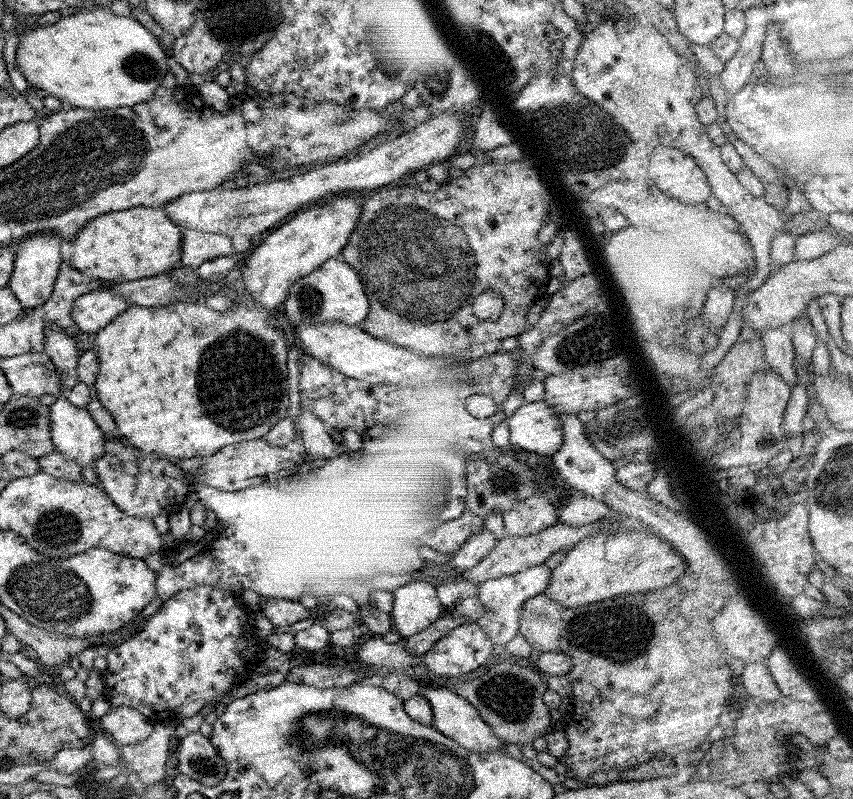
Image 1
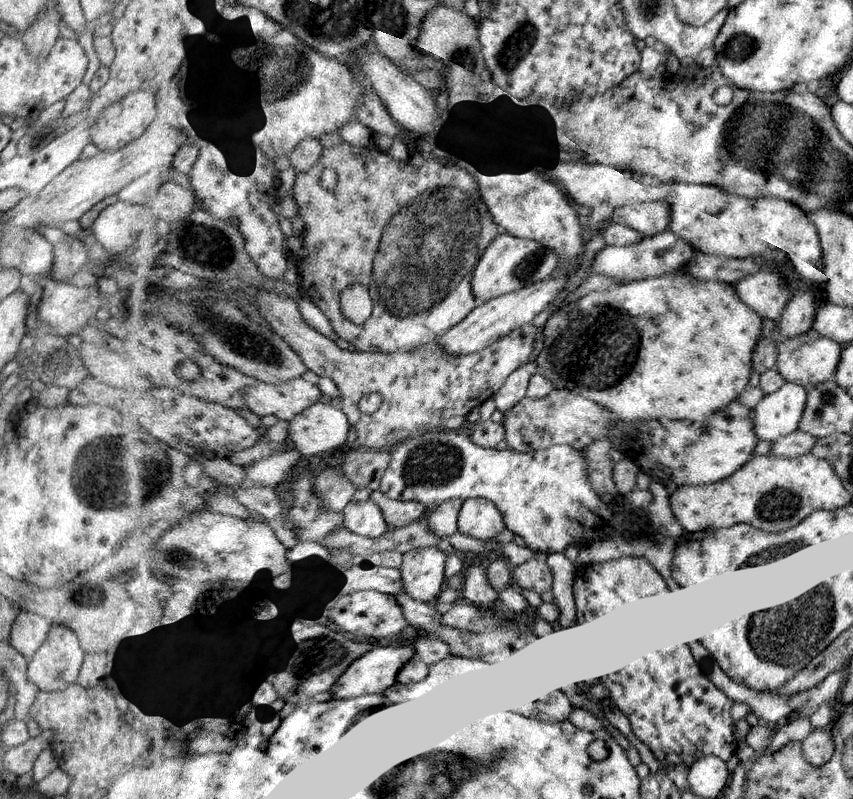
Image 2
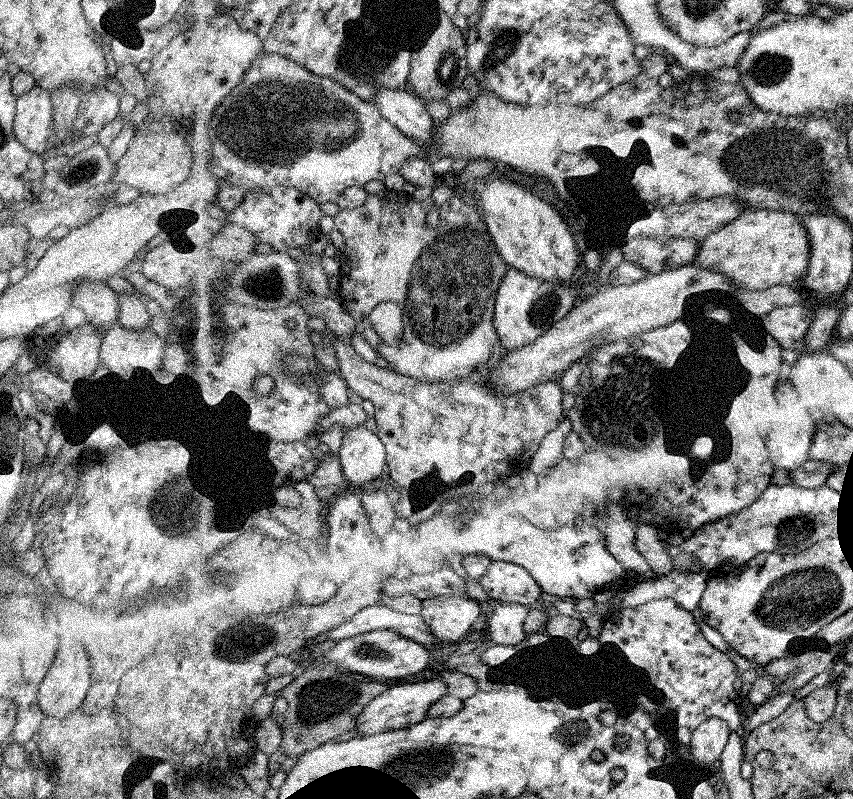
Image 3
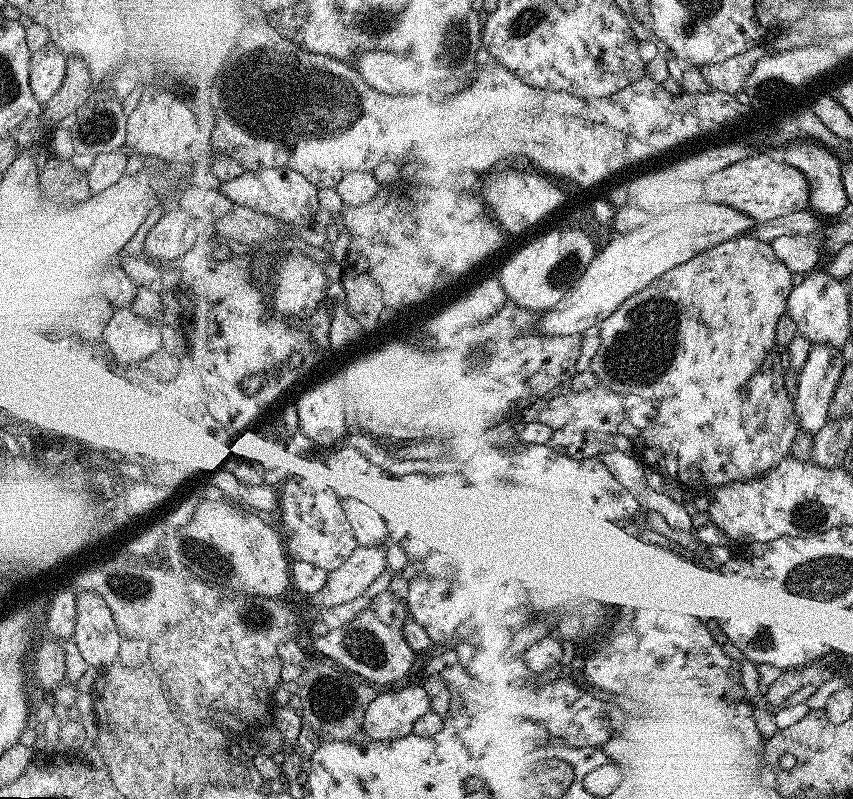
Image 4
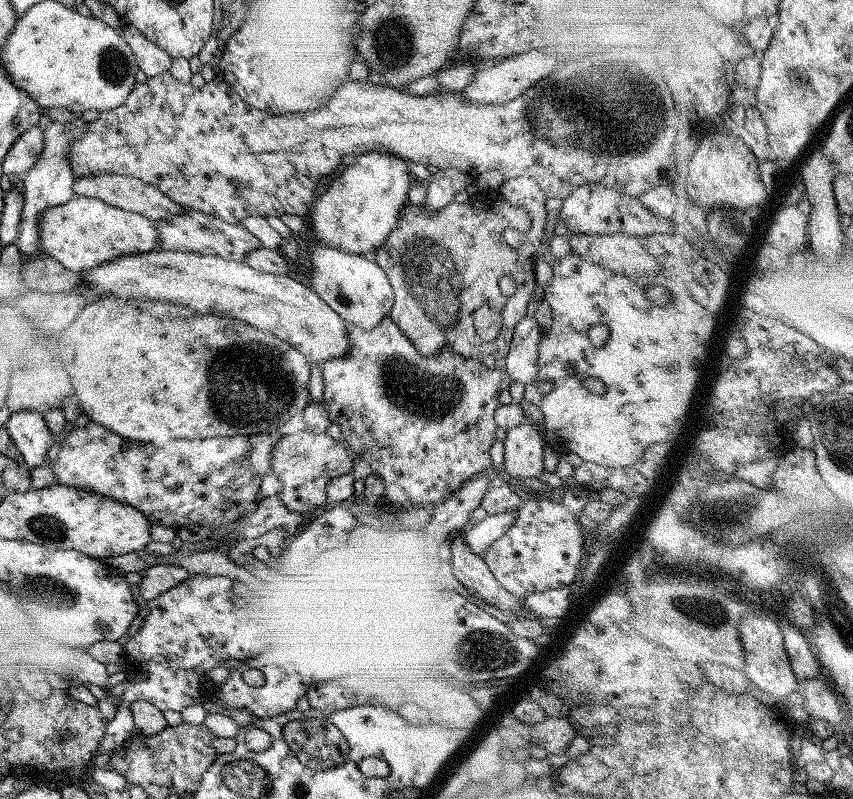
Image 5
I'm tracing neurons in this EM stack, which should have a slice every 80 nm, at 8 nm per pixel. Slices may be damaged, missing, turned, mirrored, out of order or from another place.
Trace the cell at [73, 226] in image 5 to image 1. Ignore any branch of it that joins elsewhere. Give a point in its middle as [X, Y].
[139, 243]

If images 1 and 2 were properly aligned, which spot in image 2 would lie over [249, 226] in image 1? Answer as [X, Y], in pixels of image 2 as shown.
[595, 198]

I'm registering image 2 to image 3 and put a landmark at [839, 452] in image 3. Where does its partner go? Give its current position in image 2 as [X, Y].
[833, 422]

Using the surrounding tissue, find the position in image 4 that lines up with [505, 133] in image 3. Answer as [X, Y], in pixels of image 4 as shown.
[527, 124]

